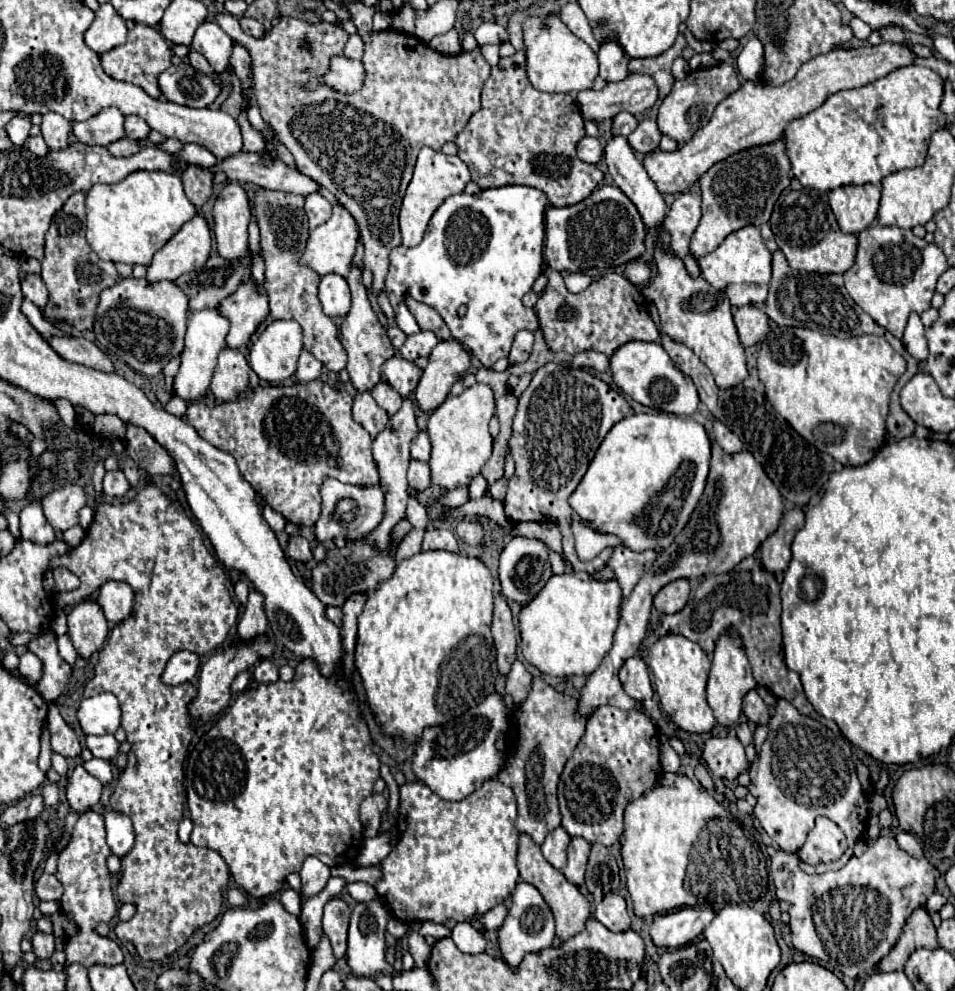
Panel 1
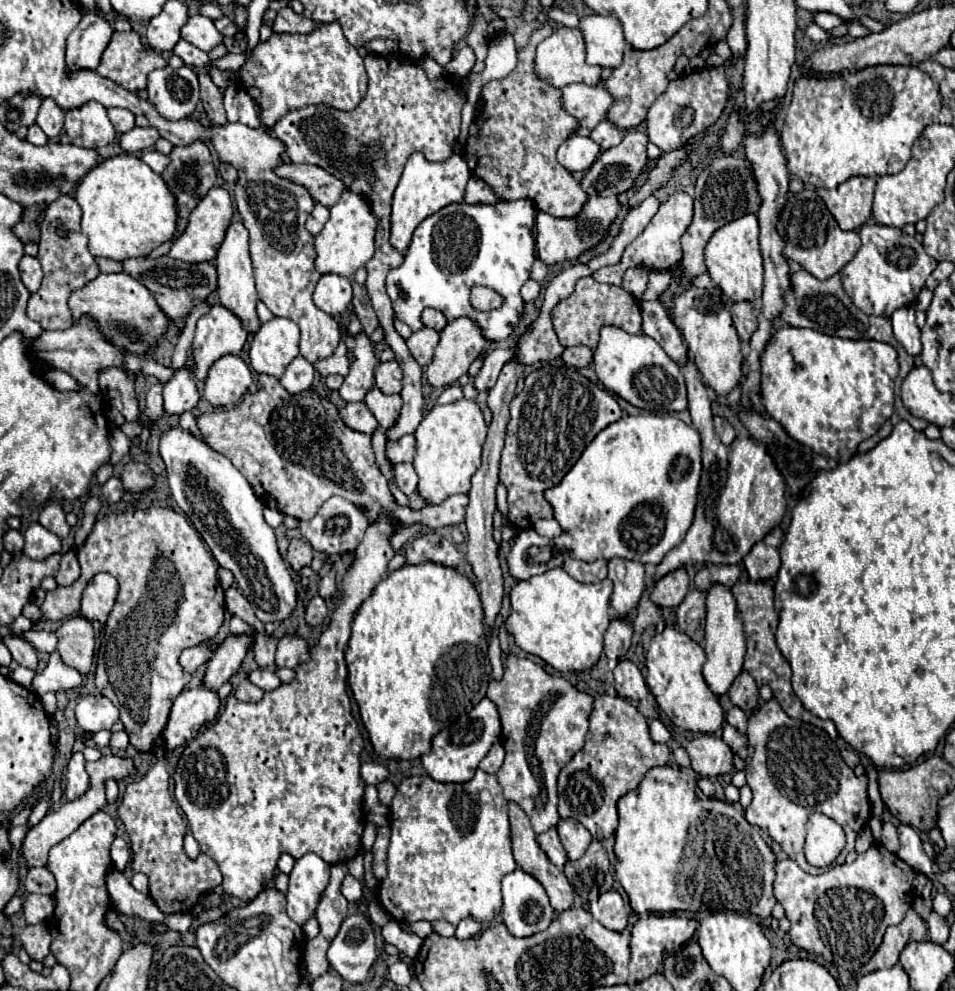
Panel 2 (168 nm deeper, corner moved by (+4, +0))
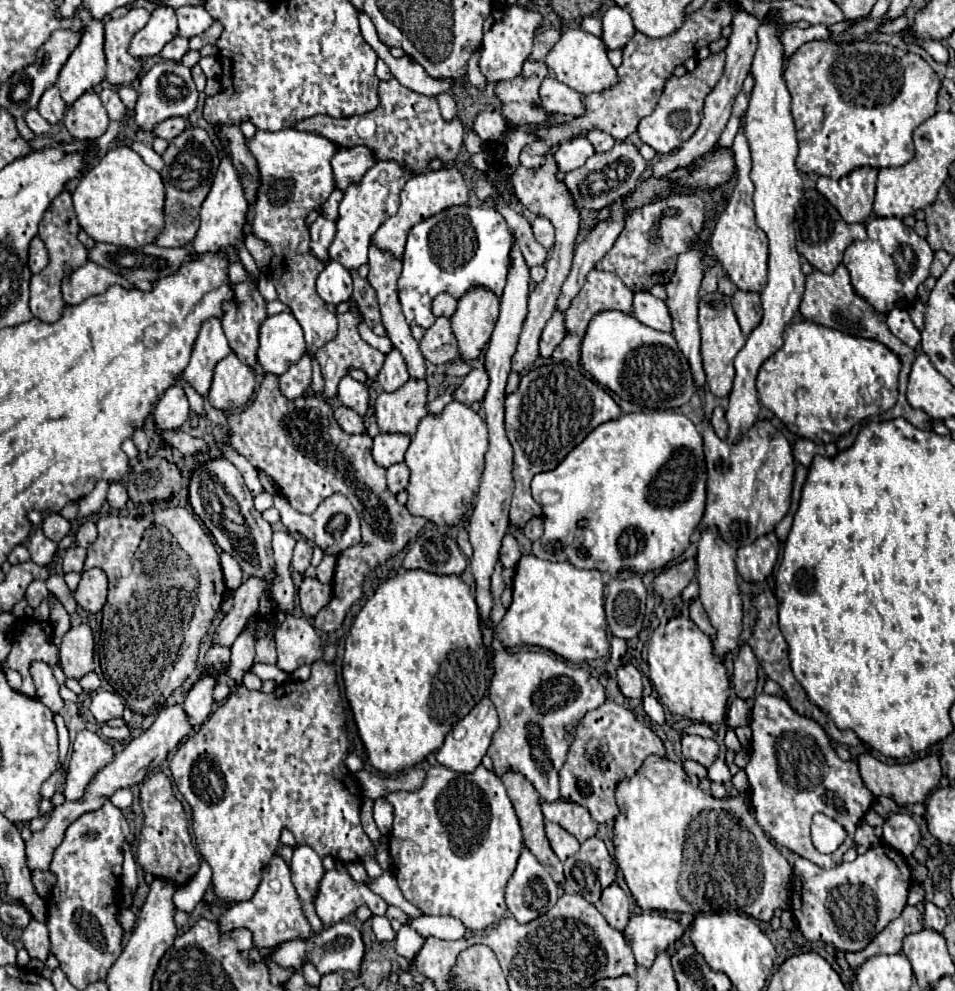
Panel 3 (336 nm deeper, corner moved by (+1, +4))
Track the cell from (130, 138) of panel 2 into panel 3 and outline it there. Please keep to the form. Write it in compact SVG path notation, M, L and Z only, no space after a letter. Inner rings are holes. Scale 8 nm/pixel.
M168 118L168 120L164 120L162 124L156 124L154 130L152 130L152 134L170 142L170 140L174 140L184 128L186 128L186 120L184 120L184 118Z

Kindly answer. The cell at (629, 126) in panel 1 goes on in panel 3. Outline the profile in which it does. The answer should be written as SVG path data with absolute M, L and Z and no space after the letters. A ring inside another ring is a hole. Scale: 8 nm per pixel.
M598 128L590 130L590 132L586 134L586 138L592 142L592 146L594 146L596 152L606 152L606 150L610 150L610 148L616 144L616 140L614 140L610 134L606 134L606 132L598 130Z

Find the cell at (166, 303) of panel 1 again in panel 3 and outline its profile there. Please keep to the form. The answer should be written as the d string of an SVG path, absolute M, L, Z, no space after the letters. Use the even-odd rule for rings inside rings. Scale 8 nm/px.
M90 260L84 266L76 268L72 276L68 276L62 282L62 296L68 306L76 306L90 296L98 296L106 292L106 288L114 284L122 284L122 288L134 288L134 284L130 284L128 280L122 280L122 276L114 276L114 272Z

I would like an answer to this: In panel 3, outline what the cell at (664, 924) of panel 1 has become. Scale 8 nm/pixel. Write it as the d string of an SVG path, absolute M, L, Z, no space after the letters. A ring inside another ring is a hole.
M644 910L638 916L632 916L624 930L638 966L650 968L656 956L684 934L684 928L678 920L661 915L656 910Z

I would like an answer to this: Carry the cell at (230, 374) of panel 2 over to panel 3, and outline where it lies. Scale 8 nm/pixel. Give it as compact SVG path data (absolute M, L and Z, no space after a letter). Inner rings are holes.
M234 352L222 358L214 368L214 380L208 392L208 402L220 410L244 406L254 394L254 372Z

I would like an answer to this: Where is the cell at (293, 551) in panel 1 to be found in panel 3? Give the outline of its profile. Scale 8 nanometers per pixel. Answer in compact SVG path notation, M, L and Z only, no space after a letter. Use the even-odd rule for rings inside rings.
M298 540L296 548L294 548L294 556L292 556L292 568L300 574L304 574L304 570L310 566L312 560L312 544L308 540Z

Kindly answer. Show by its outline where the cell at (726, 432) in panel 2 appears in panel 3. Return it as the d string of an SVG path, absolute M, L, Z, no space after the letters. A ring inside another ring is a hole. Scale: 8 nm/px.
M714 408L714 414L712 414L712 426L716 430L716 434L724 440L728 436L728 422L726 422L726 416L724 416L724 408Z

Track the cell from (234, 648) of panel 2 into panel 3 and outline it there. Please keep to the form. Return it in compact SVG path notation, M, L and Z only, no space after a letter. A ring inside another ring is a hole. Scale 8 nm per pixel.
M204 672L200 676L200 680L190 688L186 700L184 700L184 710L188 712L190 724L192 726L200 726L212 712L212 704L214 704L214 688L216 682L220 678L220 672Z

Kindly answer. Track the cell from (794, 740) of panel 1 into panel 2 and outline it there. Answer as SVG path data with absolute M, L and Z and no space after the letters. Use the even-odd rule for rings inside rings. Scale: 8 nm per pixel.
M769 700L757 708L747 726L749 756L745 764L747 786L753 790L753 802L745 810L745 818L767 832L783 852L795 860L805 872L821 874L823 868L809 866L803 854L805 822L811 812L823 812L843 826L847 832L847 846L843 848L833 866L843 864L853 850L857 832L871 816L867 798L867 776L855 776L843 762L837 744L813 724L789 718L777 700Z

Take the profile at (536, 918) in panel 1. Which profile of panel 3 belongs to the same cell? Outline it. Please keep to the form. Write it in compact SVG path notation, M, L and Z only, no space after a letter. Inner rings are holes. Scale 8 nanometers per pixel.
M524 848L512 878L506 884L506 906L508 906L510 914L520 924L528 924L530 920L536 920L538 916L546 914L556 904L556 900L558 900L558 886L556 886L556 882L550 878L550 874L544 870L544 866L530 854L530 850Z

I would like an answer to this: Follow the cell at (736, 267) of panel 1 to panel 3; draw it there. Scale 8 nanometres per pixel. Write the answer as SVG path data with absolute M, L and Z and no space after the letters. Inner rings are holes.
M740 128L740 132L734 138L734 160L738 166L738 184L724 208L724 212L720 214L720 218L716 220L716 226L712 230L710 236L710 248L714 252L714 256L718 258L718 262L722 262L722 268L726 270L728 278L734 282L734 286L742 292L762 292L762 288L766 286L766 262L768 262L768 238L766 234L756 226L754 220L754 202L752 202L752 194L754 194L754 184L750 180L750 150L744 138L744 132Z

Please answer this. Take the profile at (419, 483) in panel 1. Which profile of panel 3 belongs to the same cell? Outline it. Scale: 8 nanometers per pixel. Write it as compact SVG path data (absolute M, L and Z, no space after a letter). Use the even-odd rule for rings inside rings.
M398 462L388 468L388 488L398 494L406 490L406 484L410 480L410 470L406 468L406 462Z

